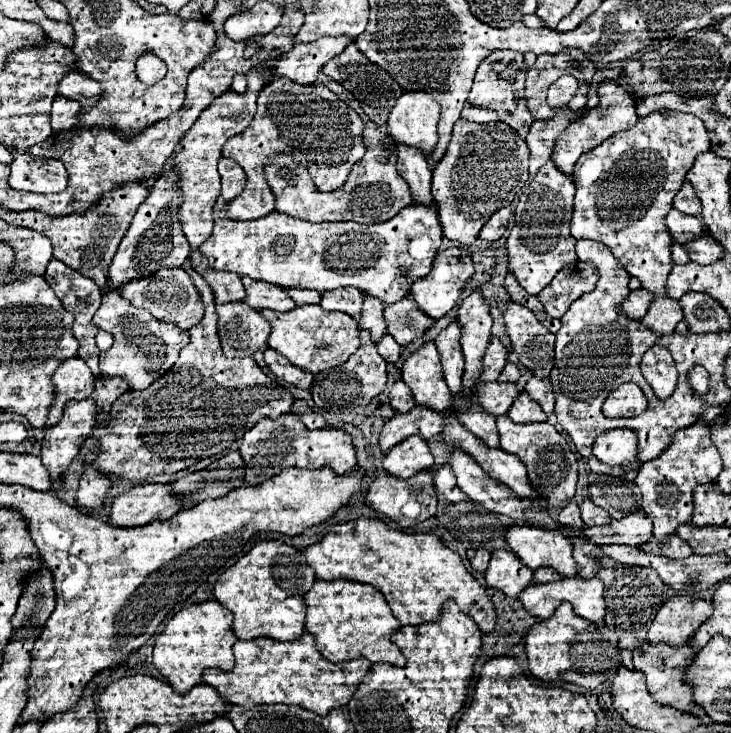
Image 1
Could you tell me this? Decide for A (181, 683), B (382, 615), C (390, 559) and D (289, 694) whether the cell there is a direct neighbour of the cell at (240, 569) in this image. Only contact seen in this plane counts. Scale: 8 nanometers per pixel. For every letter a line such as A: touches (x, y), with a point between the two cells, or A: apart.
A: touches (232, 616)
B: touches (305, 604)
C: touches (308, 564)
D: touches (270, 638)

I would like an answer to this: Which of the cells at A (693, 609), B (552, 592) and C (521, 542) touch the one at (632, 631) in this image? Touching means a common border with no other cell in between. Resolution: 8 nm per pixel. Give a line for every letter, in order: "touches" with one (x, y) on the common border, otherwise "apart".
A: touches (651, 622)
B: touches (603, 590)
C: touches (574, 558)

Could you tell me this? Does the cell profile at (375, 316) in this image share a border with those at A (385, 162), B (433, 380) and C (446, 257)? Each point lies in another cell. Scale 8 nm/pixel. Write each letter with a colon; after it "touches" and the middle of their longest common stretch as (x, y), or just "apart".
A: apart
B: apart
C: apart

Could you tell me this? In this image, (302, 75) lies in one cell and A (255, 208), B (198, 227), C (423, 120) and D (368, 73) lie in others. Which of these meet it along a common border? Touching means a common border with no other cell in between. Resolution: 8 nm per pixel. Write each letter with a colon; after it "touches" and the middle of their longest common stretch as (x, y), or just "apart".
A: touches (294, 80)
B: touches (274, 64)
C: apart
D: touches (336, 54)

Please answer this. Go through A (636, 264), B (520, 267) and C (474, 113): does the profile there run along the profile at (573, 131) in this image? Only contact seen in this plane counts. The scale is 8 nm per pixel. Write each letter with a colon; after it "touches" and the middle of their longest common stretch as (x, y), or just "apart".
A: touches (602, 142)
B: touches (558, 168)
C: apart

